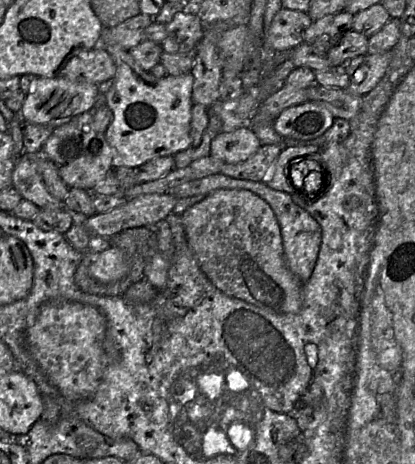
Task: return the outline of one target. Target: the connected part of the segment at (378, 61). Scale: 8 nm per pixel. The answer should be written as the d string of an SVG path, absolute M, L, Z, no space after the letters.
M392 51L365 54L344 64L342 72L348 76L345 88L350 94L364 96L370 92L384 76L391 61Z

